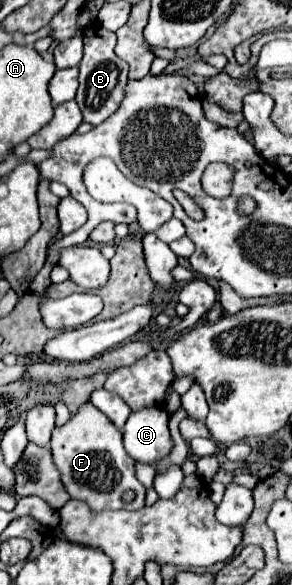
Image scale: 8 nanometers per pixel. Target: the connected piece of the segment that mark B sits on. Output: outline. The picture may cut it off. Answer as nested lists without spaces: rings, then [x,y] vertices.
[[[97,21],[87,23],[81,31],[81,37],[83,37],[85,53],[79,63],[79,89],[77,89],[75,101],[79,103],[79,109],[83,111],[83,121],[97,127],[107,117],[111,117],[113,111],[119,109],[119,103],[123,101],[123,91],[127,85],[129,65],[123,59],[119,59],[113,51],[117,41],[115,33],[103,29]]]

